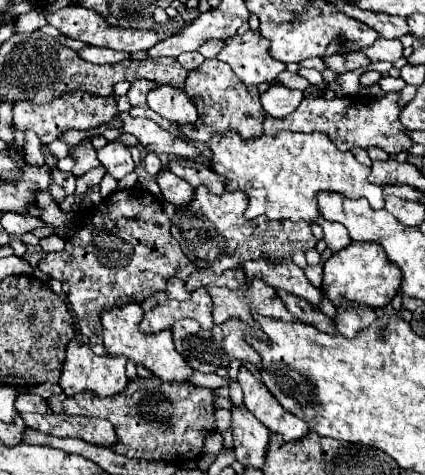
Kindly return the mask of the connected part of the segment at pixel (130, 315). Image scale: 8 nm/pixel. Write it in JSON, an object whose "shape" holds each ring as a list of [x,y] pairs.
{"shape":[[[127,304],[123,308],[115,308],[113,312],[103,312],[101,322],[103,322],[103,344],[105,344],[105,350],[111,356],[125,356],[127,360],[135,362],[135,366],[149,368],[159,380],[179,382],[179,384],[189,382],[189,376],[195,370],[175,350],[171,330],[159,332],[159,336],[147,336],[145,332],[139,330],[139,322],[141,320],[143,320],[143,310],[141,310],[139,304]]]}

